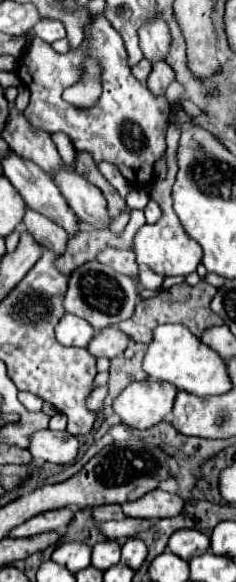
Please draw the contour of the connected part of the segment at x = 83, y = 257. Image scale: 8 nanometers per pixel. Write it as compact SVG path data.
M133 211L125 231L121 237L115 237L111 235L111 231L79 231L75 237L69 239L67 243L67 251L63 253L61 257L61 263L59 269L69 275L77 265L83 265L91 259L95 259L95 255L105 249L105 247L123 247L123 249L129 249L131 247L131 239L133 239L133 233L145 225L145 217L143 217L143 211Z

